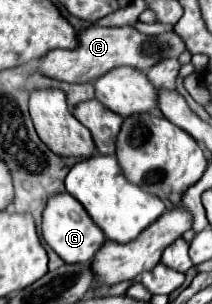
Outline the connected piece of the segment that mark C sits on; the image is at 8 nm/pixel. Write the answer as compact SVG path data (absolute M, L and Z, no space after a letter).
M86 27L78 31L78 47L76 49L52 49L42 59L36 61L36 69L56 81L66 81L66 83L88 83L92 79L102 77L106 71L114 67L134 67L140 71L146 71L148 67L156 65L162 57L178 57L184 51L182 39L172 31L172 33L162 33L156 37L148 37L138 33L132 27Z

